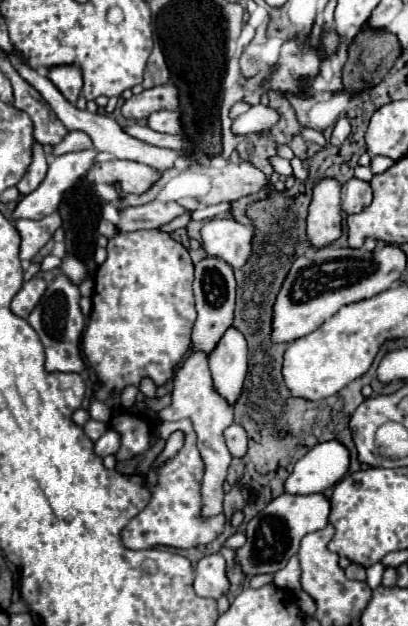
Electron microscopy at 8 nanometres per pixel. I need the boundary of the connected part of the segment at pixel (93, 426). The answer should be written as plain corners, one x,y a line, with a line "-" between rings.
89,419
89,423
87,423
83,429
85,429
85,433
87,433
87,437
89,437
91,441
97,441
97,439
109,429
109,425
107,425
107,423
99,423
99,421

